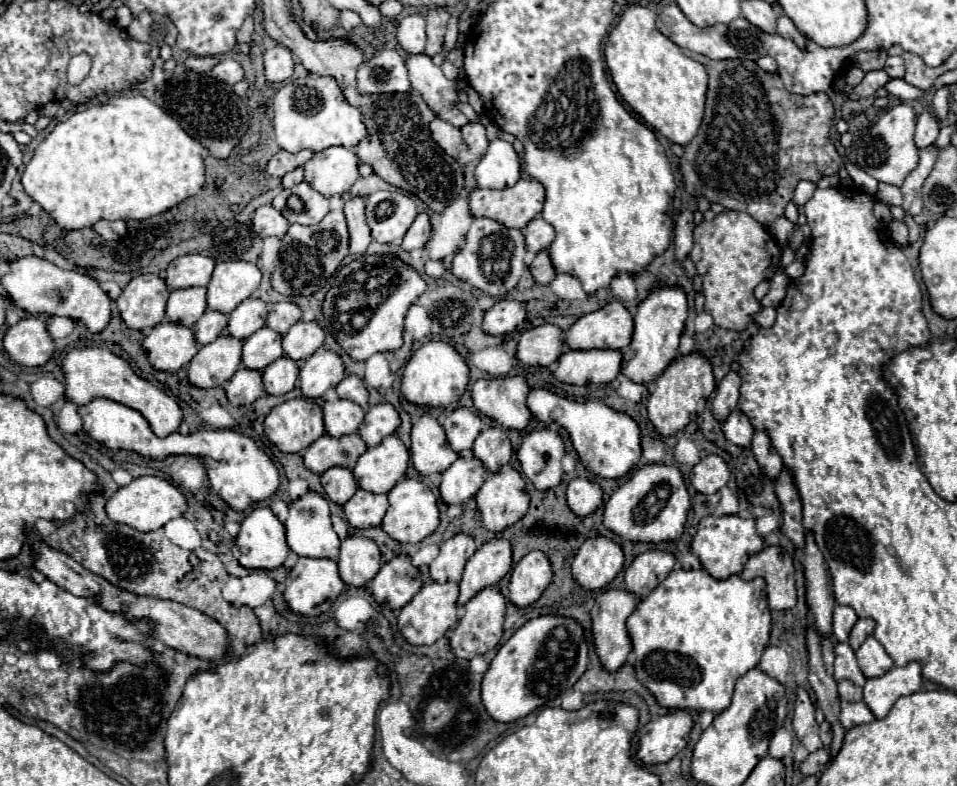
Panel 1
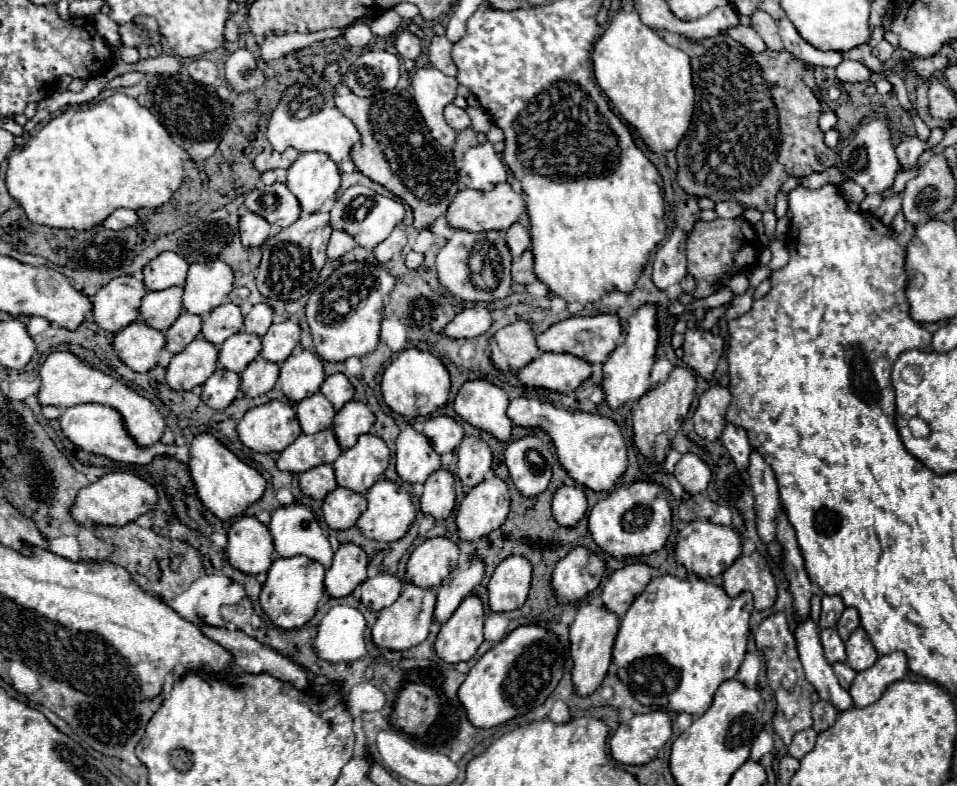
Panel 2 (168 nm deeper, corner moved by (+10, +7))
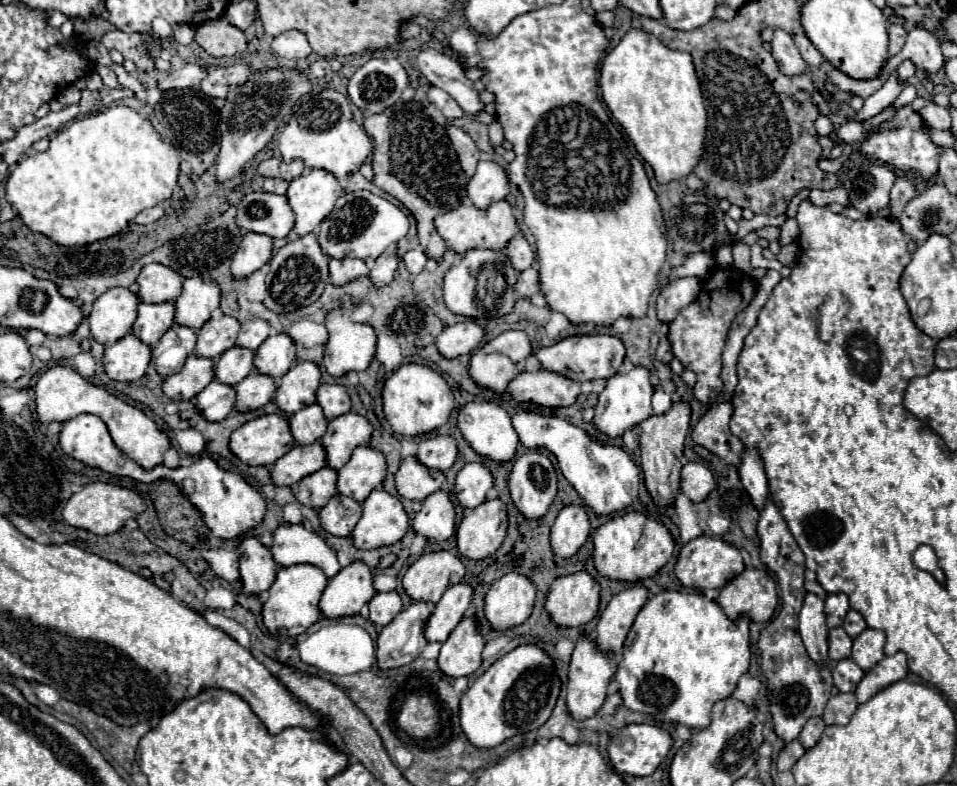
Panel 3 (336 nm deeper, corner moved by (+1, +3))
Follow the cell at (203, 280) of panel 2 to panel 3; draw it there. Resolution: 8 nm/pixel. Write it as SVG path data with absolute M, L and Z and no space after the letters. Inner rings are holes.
M201 276L187 278L183 282L183 292L175 300L175 322L199 330L219 308L219 300L221 290L215 282L203 280Z

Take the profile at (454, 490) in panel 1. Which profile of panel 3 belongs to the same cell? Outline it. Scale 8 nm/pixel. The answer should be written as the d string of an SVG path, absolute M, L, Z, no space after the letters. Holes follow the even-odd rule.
M435 492L423 500L421 510L415 514L413 532L425 536L433 544L441 544L455 532L455 510L445 492Z

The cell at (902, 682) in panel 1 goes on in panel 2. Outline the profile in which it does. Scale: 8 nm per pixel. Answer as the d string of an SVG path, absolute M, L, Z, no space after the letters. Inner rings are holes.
M892 652L886 656L880 656L878 662L856 674L852 686L850 686L850 696L854 700L856 708L866 708L882 698L886 688L892 682L898 682L906 676L908 672L908 660L904 652Z

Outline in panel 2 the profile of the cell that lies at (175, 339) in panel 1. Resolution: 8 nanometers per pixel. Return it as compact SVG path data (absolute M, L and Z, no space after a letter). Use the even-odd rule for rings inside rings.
M138 320L116 332L114 350L134 372L150 372L158 366L158 354L166 348L164 332Z

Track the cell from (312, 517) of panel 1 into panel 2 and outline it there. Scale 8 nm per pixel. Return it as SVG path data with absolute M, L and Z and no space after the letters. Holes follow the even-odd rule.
M292 502L290 506L280 506L278 510L274 510L272 514L272 520L268 524L270 532L272 532L272 538L274 538L274 546L276 546L276 552L284 558L288 556L308 556L316 562L320 562L324 568L328 568L332 564L332 546L328 542L328 538L324 536L320 524L316 522L314 518L314 512L308 504L300 504L300 502Z

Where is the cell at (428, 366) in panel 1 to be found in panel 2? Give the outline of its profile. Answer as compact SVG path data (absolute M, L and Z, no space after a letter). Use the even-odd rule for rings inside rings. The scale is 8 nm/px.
M408 348L408 350L402 350L392 360L392 364L384 370L380 386L382 386L384 402L394 412L408 418L418 416L418 414L428 416L446 404L448 394L450 394L450 374L446 366L442 364L442 360L434 356L432 352L420 350L420 348Z

